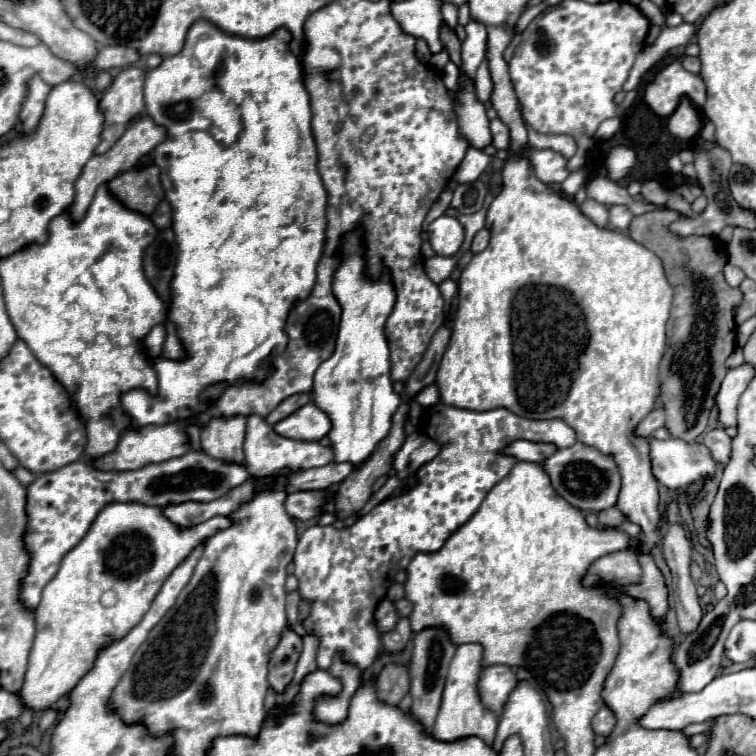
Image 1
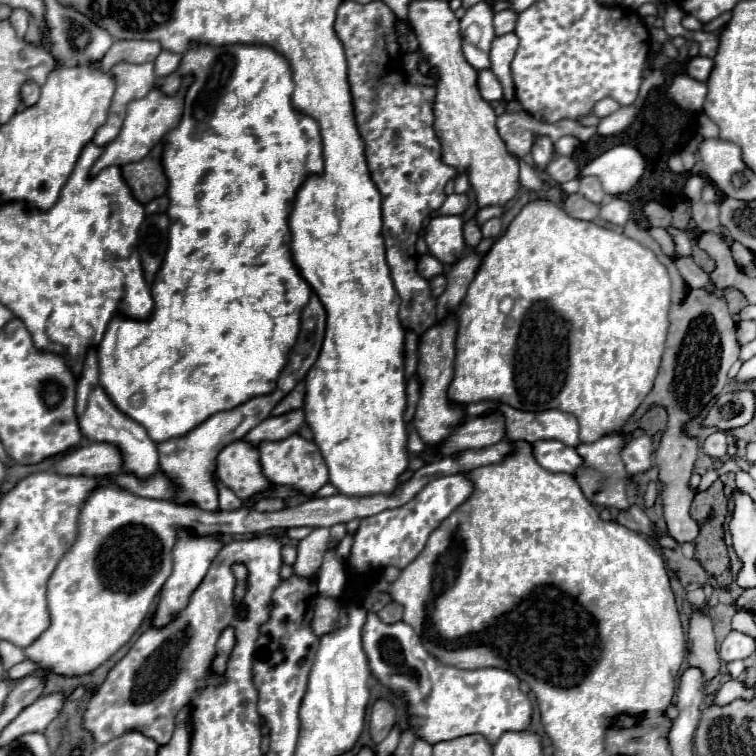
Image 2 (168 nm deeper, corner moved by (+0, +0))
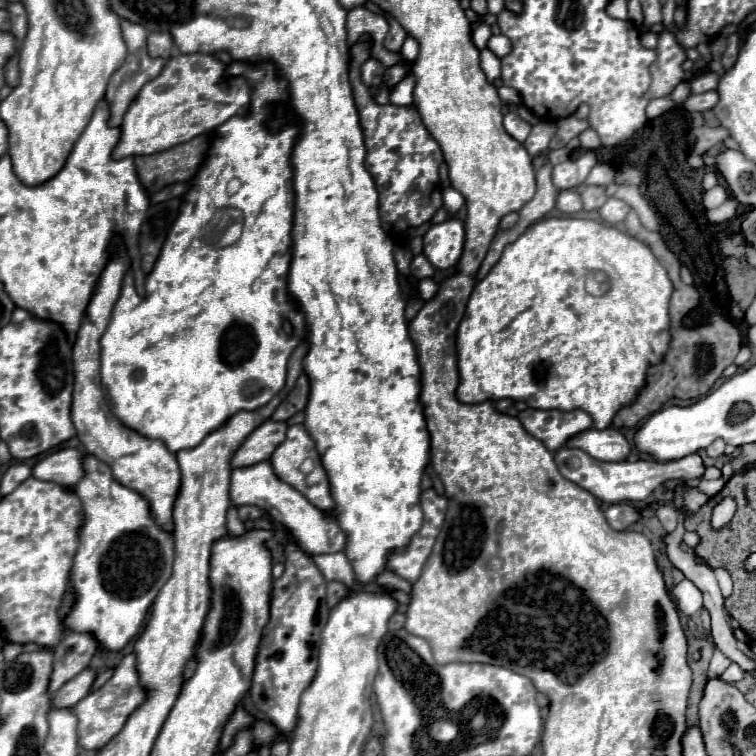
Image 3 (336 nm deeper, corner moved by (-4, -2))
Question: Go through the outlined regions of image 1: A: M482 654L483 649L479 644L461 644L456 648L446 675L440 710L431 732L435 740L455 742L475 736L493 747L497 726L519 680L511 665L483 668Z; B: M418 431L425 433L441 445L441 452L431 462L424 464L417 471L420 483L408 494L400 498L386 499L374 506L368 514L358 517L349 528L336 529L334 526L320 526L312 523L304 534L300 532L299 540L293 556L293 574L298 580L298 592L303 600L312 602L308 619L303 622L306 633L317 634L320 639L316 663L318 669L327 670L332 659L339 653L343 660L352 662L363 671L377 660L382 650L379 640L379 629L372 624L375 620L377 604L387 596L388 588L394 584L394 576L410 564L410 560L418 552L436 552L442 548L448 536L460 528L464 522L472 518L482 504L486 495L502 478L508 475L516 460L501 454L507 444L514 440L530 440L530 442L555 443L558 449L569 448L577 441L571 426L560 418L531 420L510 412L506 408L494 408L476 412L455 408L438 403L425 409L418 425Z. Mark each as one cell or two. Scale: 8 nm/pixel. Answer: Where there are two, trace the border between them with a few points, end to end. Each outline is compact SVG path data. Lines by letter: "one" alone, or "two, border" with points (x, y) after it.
A: two, border (483, 669), (479, 672), (475, 681), (477, 696), (481, 704), (489, 709), (498, 721)
B: one

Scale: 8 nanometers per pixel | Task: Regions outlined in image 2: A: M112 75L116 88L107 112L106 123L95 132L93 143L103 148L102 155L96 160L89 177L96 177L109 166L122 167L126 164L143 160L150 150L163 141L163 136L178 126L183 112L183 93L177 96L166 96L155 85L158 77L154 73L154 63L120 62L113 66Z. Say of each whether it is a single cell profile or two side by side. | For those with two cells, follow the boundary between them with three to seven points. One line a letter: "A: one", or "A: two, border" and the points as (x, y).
A: two, border (155, 87), (146, 95), (134, 99), (127, 105), (125, 117), (117, 135), (102, 147)

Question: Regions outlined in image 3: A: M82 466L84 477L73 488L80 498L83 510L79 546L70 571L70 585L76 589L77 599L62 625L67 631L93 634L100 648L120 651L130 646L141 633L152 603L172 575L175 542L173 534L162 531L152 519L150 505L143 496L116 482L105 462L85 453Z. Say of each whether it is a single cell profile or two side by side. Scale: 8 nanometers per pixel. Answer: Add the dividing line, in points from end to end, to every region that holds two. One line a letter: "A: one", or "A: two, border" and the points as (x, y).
A: one

